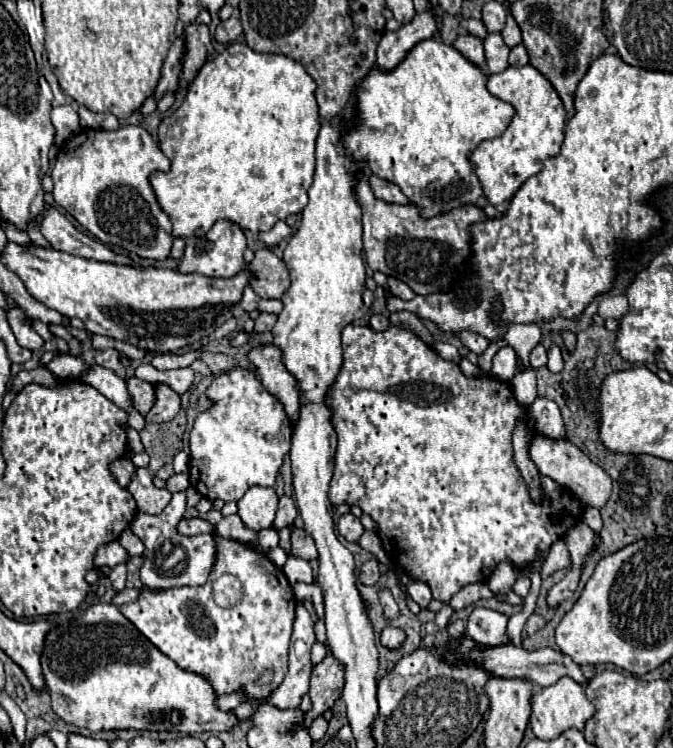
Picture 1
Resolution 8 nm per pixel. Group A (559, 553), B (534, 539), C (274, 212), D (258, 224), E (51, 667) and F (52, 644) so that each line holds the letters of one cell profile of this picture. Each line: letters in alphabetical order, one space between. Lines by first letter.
A
B
C D
E F

